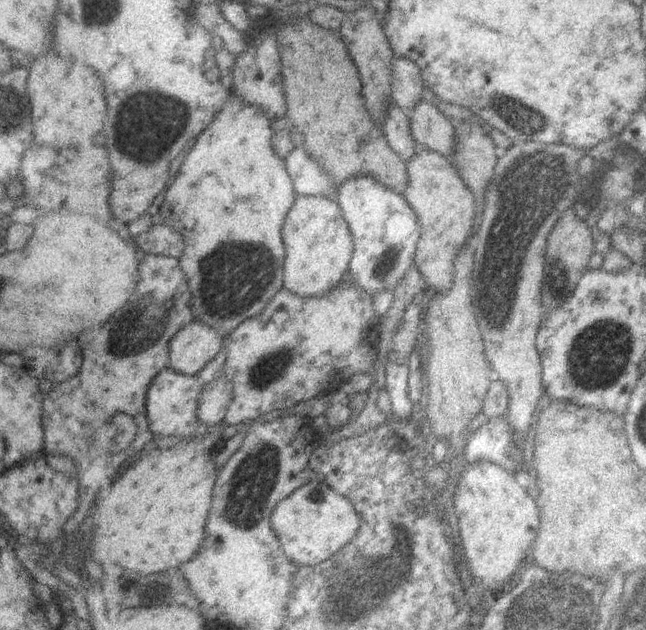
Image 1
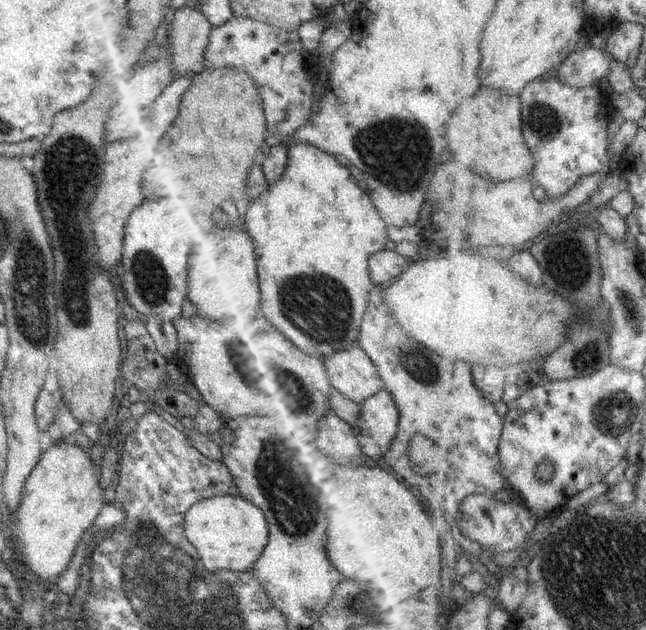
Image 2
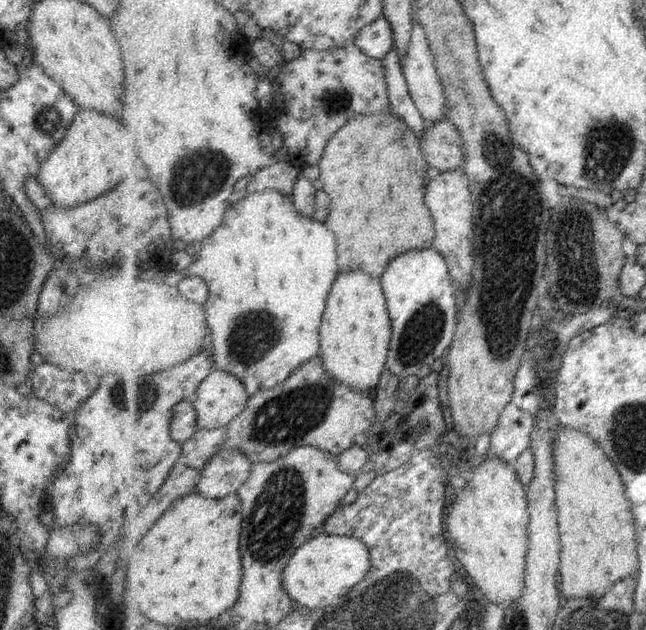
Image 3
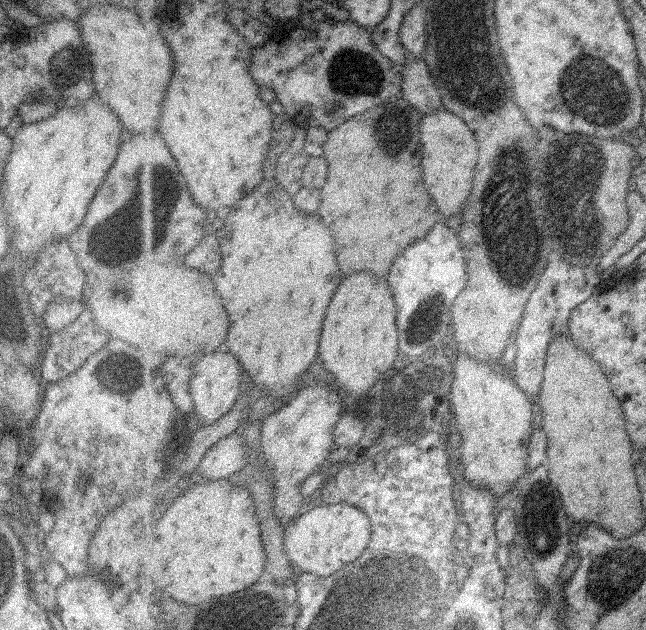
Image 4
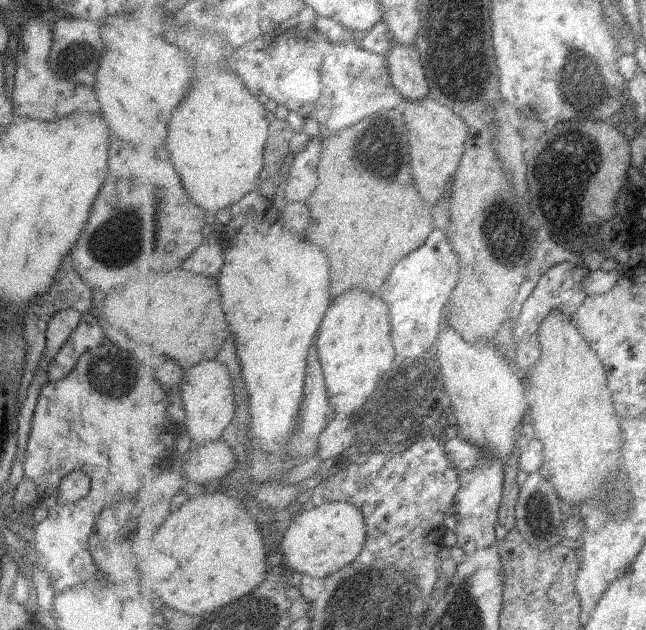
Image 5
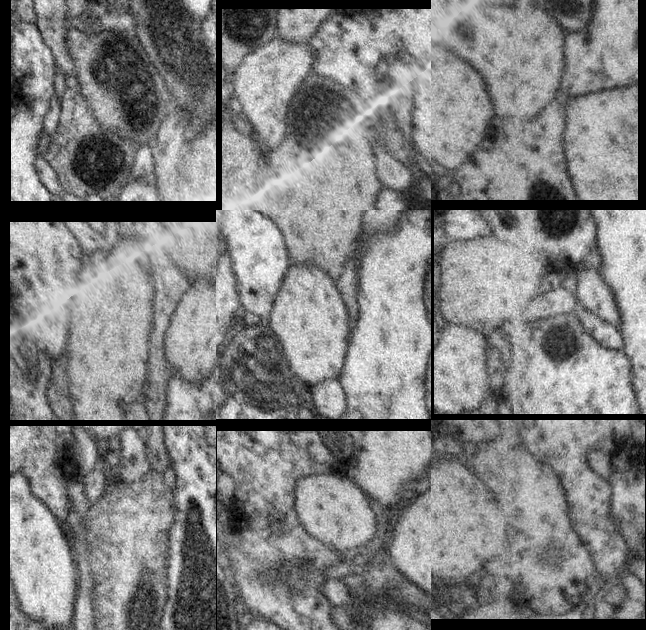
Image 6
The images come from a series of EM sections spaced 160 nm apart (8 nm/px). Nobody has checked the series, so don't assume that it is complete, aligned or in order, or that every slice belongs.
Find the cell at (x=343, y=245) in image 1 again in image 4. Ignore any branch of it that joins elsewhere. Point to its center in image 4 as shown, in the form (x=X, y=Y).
(x=360, y=342)

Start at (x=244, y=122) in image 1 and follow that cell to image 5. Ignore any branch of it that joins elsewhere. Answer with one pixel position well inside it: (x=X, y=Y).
(x=276, y=286)

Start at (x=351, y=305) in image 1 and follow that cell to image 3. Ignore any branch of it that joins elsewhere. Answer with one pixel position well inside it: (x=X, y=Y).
(x=312, y=409)

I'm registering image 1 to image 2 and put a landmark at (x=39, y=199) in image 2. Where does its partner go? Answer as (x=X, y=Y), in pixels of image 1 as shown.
(x=501, y=195)

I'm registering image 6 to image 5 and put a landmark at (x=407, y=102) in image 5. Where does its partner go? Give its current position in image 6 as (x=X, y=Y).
(x=288, y=56)

